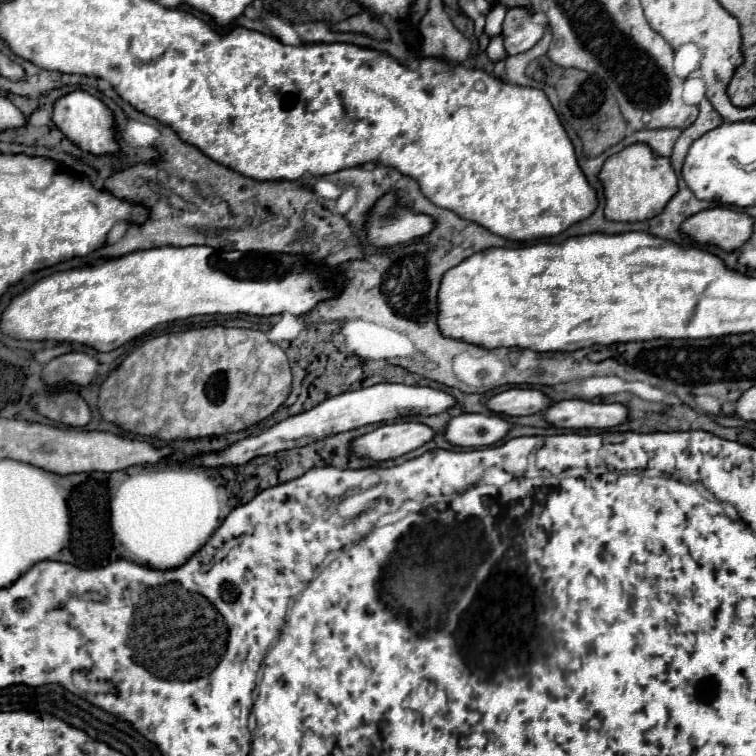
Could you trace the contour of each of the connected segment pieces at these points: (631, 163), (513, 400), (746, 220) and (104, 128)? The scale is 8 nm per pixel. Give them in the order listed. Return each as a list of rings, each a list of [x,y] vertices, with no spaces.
[[[631,144],[609,156],[601,168],[599,180],[605,192],[605,218],[617,222],[639,222],[657,216],[677,192],[677,176],[669,158],[657,156],[647,144]]]
[[[511,388],[501,394],[495,394],[487,400],[487,406],[493,412],[507,414],[507,416],[525,416],[525,414],[537,414],[551,406],[551,400],[541,392],[533,388]]]
[[[717,206],[717,208],[703,210],[699,214],[693,214],[691,218],[687,218],[683,222],[681,230],[683,230],[683,234],[691,236],[701,246],[713,244],[713,246],[719,246],[723,250],[739,250],[751,238],[753,224],[755,224],[755,218],[751,218],[749,214],[743,214],[743,212],[737,212],[737,210],[731,210],[731,208]]]
[[[75,90],[53,104],[53,122],[55,126],[69,138],[73,140],[81,150],[93,152],[93,154],[107,154],[107,152],[117,152],[119,146],[115,142],[113,134],[113,114],[111,110],[95,96],[91,96],[85,90]]]

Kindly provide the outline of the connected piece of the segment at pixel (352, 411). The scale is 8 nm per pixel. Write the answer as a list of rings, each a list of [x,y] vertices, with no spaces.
[[[375,384],[369,388],[361,388],[355,392],[345,392],[341,396],[329,398],[325,402],[321,402],[319,406],[291,416],[279,424],[275,424],[273,428],[261,432],[259,436],[249,436],[245,440],[239,440],[237,444],[229,446],[227,450],[219,452],[219,454],[207,454],[207,456],[199,456],[195,458],[195,464],[203,464],[203,466],[225,466],[225,464],[245,464],[255,456],[263,456],[263,454],[275,454],[279,450],[289,450],[289,448],[299,448],[317,440],[323,440],[327,436],[339,434],[339,432],[347,432],[365,424],[373,424],[373,422],[385,422],[385,420],[395,420],[401,416],[433,416],[433,414],[441,414],[453,406],[457,406],[459,402],[439,390],[439,388],[431,388],[431,386],[405,386],[405,384]]]

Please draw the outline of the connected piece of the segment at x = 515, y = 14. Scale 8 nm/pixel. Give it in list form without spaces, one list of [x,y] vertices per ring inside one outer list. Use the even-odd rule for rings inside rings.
[[[509,8],[503,22],[503,38],[507,54],[521,54],[533,48],[545,34],[545,24],[537,24],[525,8]]]

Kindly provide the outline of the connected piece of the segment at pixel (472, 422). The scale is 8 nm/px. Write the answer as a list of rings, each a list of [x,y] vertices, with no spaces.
[[[461,414],[447,426],[447,440],[465,448],[493,446],[513,428],[505,418],[495,414]]]

